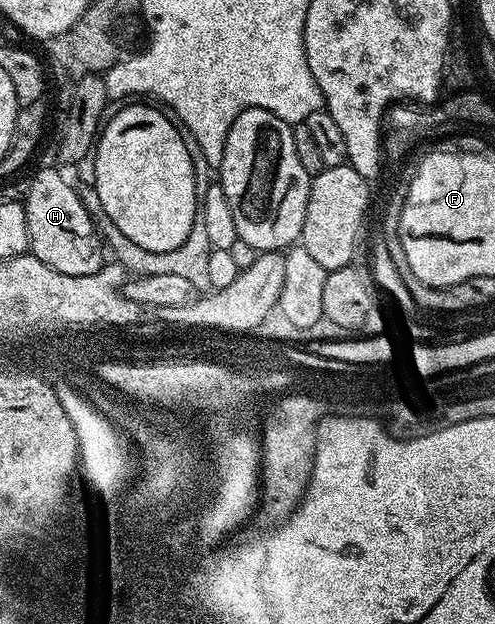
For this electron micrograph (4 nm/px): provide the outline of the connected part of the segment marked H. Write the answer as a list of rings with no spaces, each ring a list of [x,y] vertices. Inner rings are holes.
[[[43,169],[32,179],[25,196],[25,208],[29,223],[30,256],[41,259],[41,263],[53,267],[53,271],[61,275],[93,275],[104,268],[105,245],[100,230],[89,211],[85,211],[79,189],[71,186],[57,170]]]

